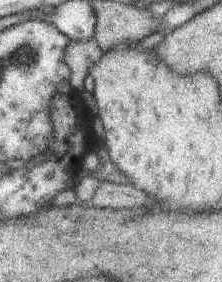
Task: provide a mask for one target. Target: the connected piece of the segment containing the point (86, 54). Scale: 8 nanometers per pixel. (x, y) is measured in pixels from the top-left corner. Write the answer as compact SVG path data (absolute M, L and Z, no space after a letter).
M94 39L70 41L65 50L65 62L71 72L69 84L74 90L82 92L87 89L84 80L89 75L90 67L96 65L103 54Z

